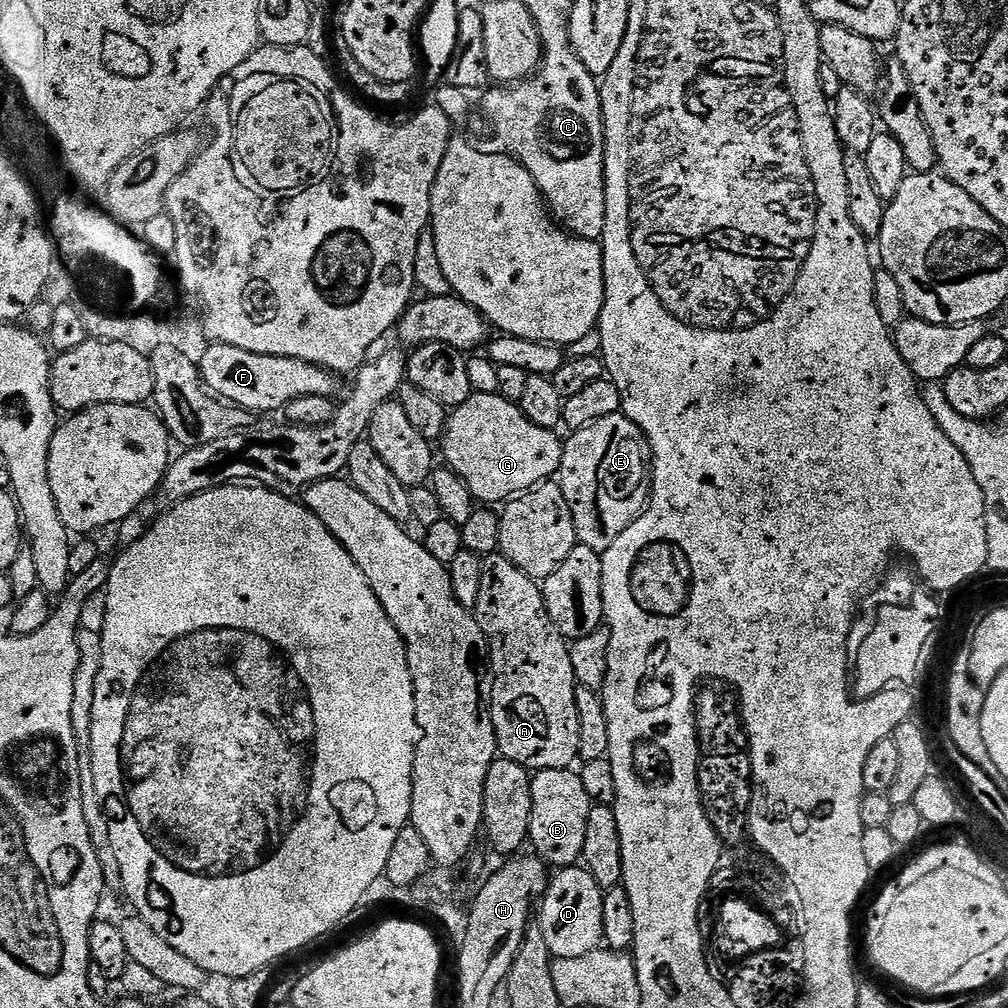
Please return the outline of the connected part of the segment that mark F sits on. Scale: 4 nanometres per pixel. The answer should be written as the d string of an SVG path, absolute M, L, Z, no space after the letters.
M215 342L209 343L203 349L202 355L204 357L199 357L198 367L200 377L204 380L209 392L253 414L279 413L294 398L310 394L332 396L335 393L337 377L328 369L318 367L317 364L294 358L254 354L238 346Z

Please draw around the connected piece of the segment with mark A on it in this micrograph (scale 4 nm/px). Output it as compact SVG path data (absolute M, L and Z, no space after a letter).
M492 554L484 560L484 573L482 574L482 590L478 590L478 602L474 609L478 625L485 634L492 634L496 644L489 644L490 658L496 662L496 672L499 672L500 681L496 684L495 707L491 710L492 725L496 731L496 746L499 755L510 762L518 762L524 768L541 772L547 768L572 768L577 763L580 754L580 727L578 726L578 706L576 705L577 682L574 674L574 662L570 662L570 644L561 636L558 626L550 618L548 608L544 605L544 593L537 581L531 580L525 572L518 570L514 562L510 562L503 554Z

